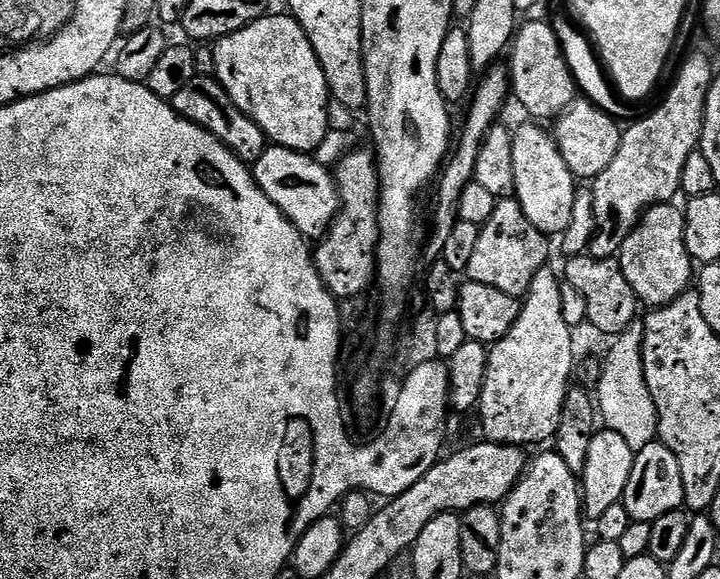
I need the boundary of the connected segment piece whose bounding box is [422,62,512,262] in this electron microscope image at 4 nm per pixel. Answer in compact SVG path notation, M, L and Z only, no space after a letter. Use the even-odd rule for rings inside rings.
M497 62L491 64L489 68L483 69L484 76L475 81L474 87L470 93L472 105L468 108L468 114L464 118L464 133L459 133L458 144L460 146L451 153L446 167L439 175L438 185L440 190L436 194L436 209L432 212L432 233L428 236L428 245L423 245L422 256L428 259L428 262L436 262L441 259L446 250L446 242L450 239L450 234L454 226L458 226L460 221L460 203L462 202L462 193L466 186L474 183L476 178L476 167L478 166L478 150L482 150L482 142L486 134L501 119L500 111L504 108L504 103L510 100L512 90L512 77L507 63Z

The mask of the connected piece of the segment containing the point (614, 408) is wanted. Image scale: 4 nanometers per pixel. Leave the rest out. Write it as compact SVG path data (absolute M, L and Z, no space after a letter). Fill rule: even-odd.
M635 320L613 339L608 354L603 357L601 382L596 391L596 404L603 425L622 434L633 452L638 453L655 443L659 435L657 406L645 382L645 368L641 348L644 345L644 323Z

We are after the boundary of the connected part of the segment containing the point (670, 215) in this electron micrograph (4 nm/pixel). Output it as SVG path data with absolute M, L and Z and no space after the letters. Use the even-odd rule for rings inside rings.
M675 203L655 204L645 212L636 228L620 247L620 269L630 282L637 301L649 309L661 308L683 292L689 291L694 280L694 261L686 250L686 222L683 211Z

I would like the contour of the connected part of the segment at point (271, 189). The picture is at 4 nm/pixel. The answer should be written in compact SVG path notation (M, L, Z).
M270 146L254 165L254 175L256 185L264 191L266 198L270 198L270 202L274 202L274 206L278 206L278 210L282 210L285 218L309 241L319 242L324 239L328 227L334 222L336 211L340 208L340 195L336 189L335 175L329 169L327 172L318 161L312 159L316 158L307 152L295 152L289 148Z

